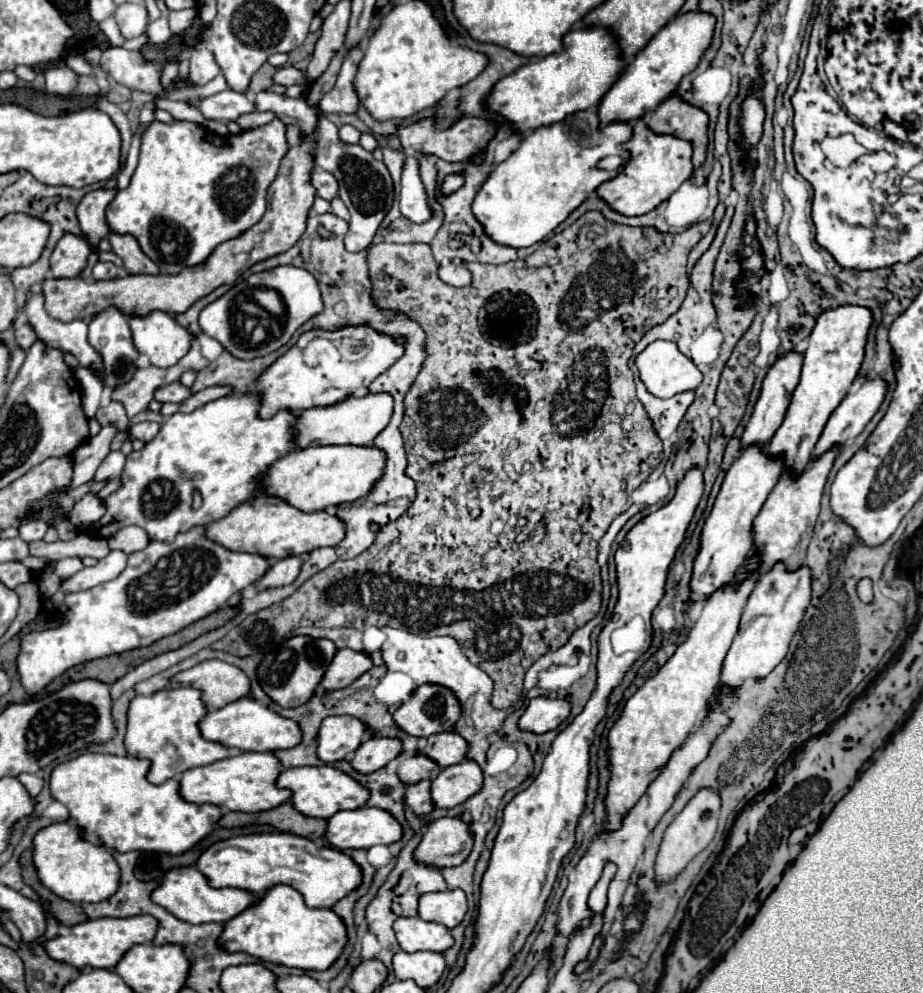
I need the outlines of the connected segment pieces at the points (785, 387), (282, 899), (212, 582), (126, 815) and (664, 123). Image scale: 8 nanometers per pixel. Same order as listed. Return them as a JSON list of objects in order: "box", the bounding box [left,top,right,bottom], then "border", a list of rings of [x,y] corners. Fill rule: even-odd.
[{"box":[740,352,802,448],"border":[[[790,352],[790,356],[782,356],[782,360],[778,360],[766,374],[764,378],[764,384],[762,384],[762,392],[760,392],[760,398],[754,406],[754,412],[752,412],[752,418],[750,422],[746,424],[744,428],[744,434],[740,438],[740,444],[742,448],[748,448],[748,446],[766,446],[774,432],[780,428],[782,420],[784,420],[784,414],[788,410],[788,404],[792,400],[792,392],[800,380],[800,368],[802,368],[802,356],[798,352]]]},{"box":[216,884,348,970],"border":[[[276,884],[276,886],[268,888],[266,894],[258,902],[254,902],[244,912],[240,912],[232,920],[228,920],[224,924],[222,934],[216,940],[218,948],[224,952],[232,952],[232,954],[246,952],[246,954],[260,958],[264,962],[282,964],[282,966],[300,968],[300,970],[328,970],[334,964],[334,960],[342,954],[346,942],[348,942],[346,926],[334,912],[330,912],[328,908],[308,908],[302,900],[302,894],[286,884]]]},{"box":[16,528,268,696],"border":[[[192,528],[190,532],[178,534],[174,542],[150,542],[144,550],[128,554],[126,568],[114,578],[100,586],[82,590],[82,592],[68,592],[64,594],[66,604],[66,622],[58,628],[30,632],[20,638],[20,652],[16,658],[16,668],[20,682],[28,696],[36,696],[50,684],[54,678],[62,676],[72,666],[106,658],[112,654],[122,654],[126,650],[136,650],[142,646],[150,646],[152,642],[172,636],[178,630],[190,626],[192,622],[220,610],[232,594],[238,594],[242,588],[254,584],[266,572],[268,560],[258,554],[246,552],[230,552],[220,544],[214,544],[204,536],[204,528]]]},{"box":[50,752,220,854],"border":[[[84,752],[52,770],[50,794],[70,810],[72,820],[82,830],[82,840],[118,852],[144,850],[182,854],[214,830],[220,808],[214,804],[198,806],[182,800],[178,780],[166,780],[160,786],[150,784],[146,780],[148,768],[148,760]]]},{"box":[650,96,708,168],"border":[[[678,96],[666,98],[654,114],[650,114],[650,130],[656,134],[670,134],[692,144],[692,164],[702,168],[708,148],[708,116]]]}]

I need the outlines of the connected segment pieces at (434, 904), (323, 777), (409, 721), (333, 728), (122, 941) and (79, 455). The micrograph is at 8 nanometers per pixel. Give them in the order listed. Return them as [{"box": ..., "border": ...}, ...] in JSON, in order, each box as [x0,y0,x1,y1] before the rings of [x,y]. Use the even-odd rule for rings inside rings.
[{"box":[418,890,466,928],"border":[[[444,890],[434,894],[422,894],[418,898],[418,916],[428,922],[454,928],[466,914],[466,894],[462,890]]]},{"box":[276,766,370,820],"border":[[[298,766],[298,768],[282,770],[276,780],[276,786],[288,788],[292,792],[290,802],[300,814],[310,818],[324,818],[324,820],[328,820],[338,810],[356,810],[364,806],[370,796],[370,792],[362,788],[362,784],[358,784],[354,778],[332,766]]]},{"box":[394,684,460,738],"border":[[[424,684],[394,712],[394,722],[410,736],[426,738],[452,730],[460,718],[460,704],[448,688]]]},{"box":[318,716,366,764],"border":[[[328,716],[318,730],[318,758],[326,764],[344,760],[360,746],[364,730],[366,726],[352,716]]]},{"box":[42,916,158,970],"border":[[[132,916],[132,918],[98,918],[98,920],[86,920],[82,924],[76,924],[70,928],[68,936],[56,936],[52,940],[42,942],[48,956],[56,962],[70,964],[78,970],[90,966],[90,968],[114,968],[118,960],[124,956],[124,952],[134,944],[146,944],[152,942],[158,930],[158,920],[154,916]]]},{"box":[68,424,116,490],"border":[[[110,424],[110,426],[102,428],[98,436],[88,438],[82,446],[78,446],[76,456],[74,456],[74,474],[72,474],[72,482],[70,482],[68,490],[78,488],[92,480],[98,464],[110,452],[110,440],[114,438],[114,434],[116,434],[116,428]]]}]

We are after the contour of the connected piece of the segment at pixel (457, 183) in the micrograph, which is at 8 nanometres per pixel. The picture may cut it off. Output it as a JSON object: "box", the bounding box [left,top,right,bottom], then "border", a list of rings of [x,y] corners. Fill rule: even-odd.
{"box":[440,172,466,196],"border":[[[464,172],[448,174],[448,176],[444,178],[444,182],[440,184],[440,194],[442,194],[442,196],[450,196],[450,194],[454,194],[456,190],[460,190],[460,188],[464,186],[464,182],[466,182]]]}

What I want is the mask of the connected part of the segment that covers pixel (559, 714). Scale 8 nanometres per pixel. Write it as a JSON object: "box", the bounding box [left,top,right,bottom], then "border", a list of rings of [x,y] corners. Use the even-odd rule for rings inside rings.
{"box":[518,698,570,734],"border":[[[534,698],[518,720],[518,728],[532,734],[546,734],[556,730],[570,714],[570,704],[556,698]]]}

